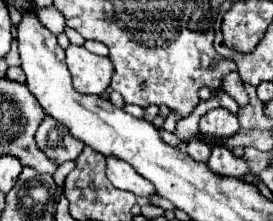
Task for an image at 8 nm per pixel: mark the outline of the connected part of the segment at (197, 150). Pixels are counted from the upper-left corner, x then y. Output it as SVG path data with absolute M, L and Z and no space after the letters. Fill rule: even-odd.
M190 142L188 144L188 154L192 158L196 158L198 162L208 162L210 158L210 146L204 142Z

